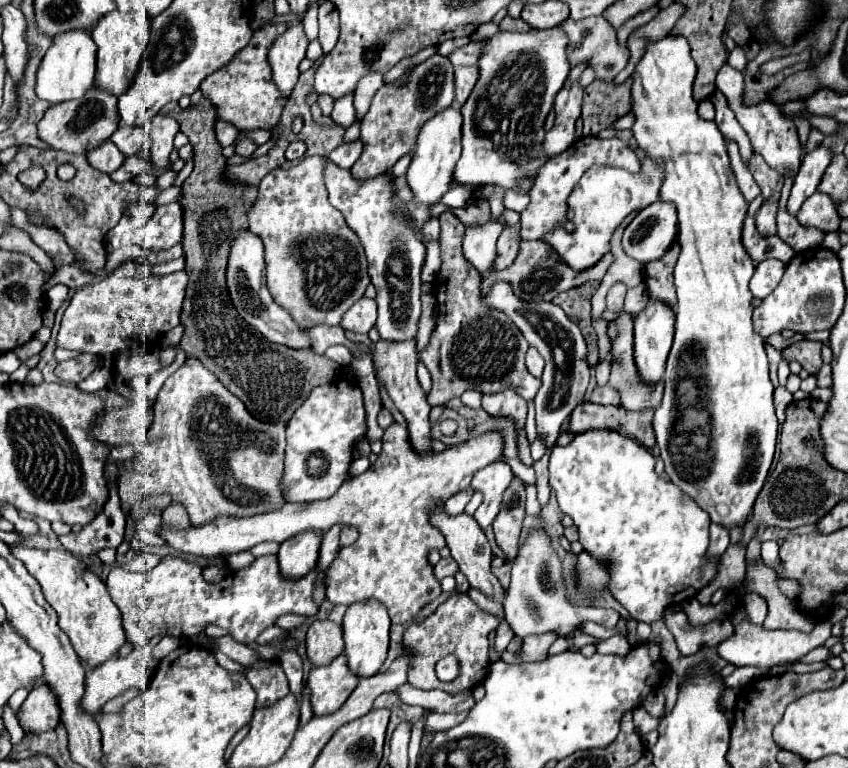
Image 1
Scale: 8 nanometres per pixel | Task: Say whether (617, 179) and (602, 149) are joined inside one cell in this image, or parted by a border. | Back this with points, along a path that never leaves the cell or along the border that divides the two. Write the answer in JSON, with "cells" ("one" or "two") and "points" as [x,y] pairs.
{"cells":"two","points":[[576,185],[583,177],[583,174],[593,166],[610,166],[636,174],[640,173],[642,161]]}

